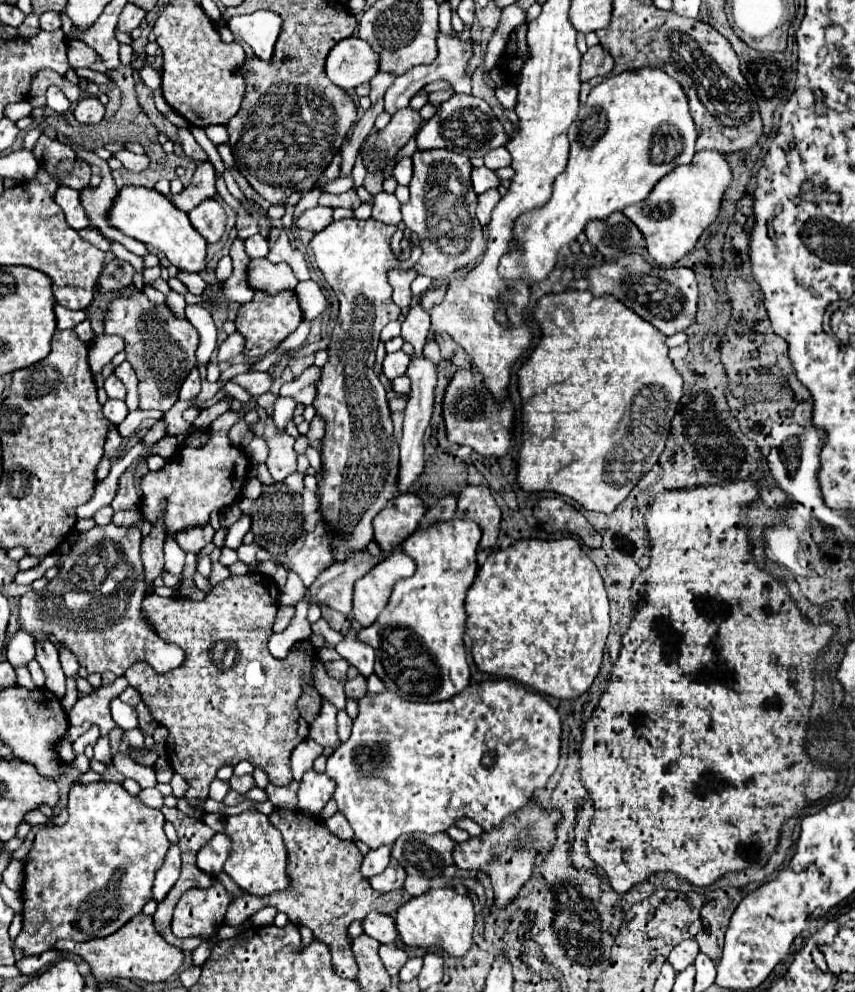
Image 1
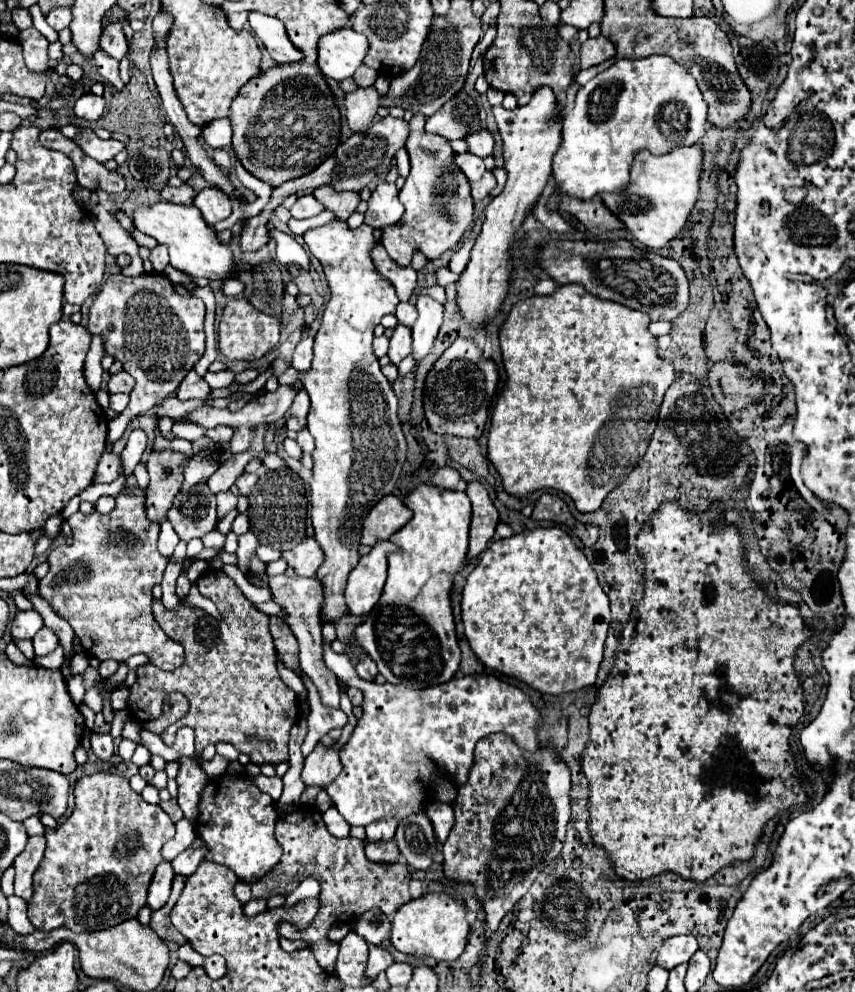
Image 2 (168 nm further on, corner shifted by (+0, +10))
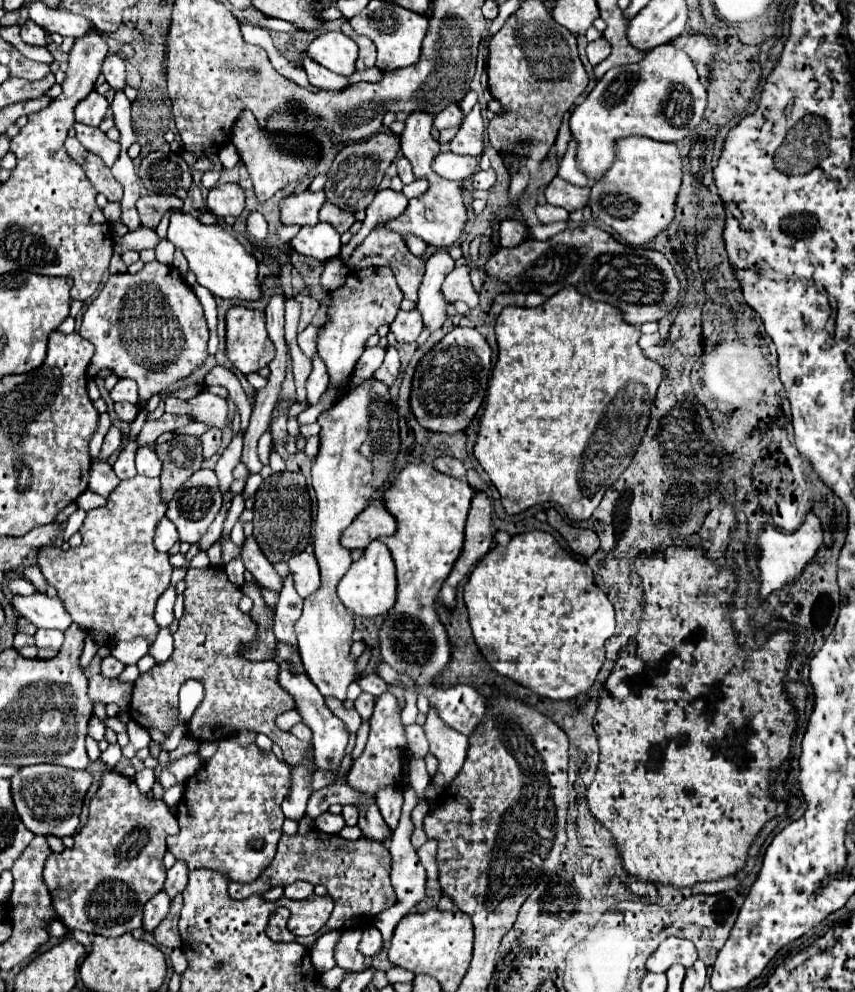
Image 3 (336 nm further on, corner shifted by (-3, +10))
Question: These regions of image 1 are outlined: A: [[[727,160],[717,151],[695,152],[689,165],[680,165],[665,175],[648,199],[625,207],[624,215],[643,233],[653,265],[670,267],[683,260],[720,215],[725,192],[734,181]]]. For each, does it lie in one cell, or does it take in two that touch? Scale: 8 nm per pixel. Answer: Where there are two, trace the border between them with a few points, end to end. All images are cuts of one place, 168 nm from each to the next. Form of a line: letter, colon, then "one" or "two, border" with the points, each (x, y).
A: one

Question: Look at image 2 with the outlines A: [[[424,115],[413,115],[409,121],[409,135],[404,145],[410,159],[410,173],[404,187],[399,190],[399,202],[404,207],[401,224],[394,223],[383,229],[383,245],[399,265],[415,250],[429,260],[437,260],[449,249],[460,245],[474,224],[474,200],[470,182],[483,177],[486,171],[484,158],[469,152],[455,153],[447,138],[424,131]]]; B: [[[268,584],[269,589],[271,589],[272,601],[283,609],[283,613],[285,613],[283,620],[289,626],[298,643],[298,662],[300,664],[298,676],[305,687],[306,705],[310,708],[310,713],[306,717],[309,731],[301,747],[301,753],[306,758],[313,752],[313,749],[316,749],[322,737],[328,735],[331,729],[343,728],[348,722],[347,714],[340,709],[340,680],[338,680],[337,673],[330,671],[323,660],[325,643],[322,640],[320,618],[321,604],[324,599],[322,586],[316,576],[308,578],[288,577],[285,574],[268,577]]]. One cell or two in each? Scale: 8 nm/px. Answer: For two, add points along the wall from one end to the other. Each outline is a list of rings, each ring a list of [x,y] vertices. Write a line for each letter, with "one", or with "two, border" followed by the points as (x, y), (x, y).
A: two, border (456, 153), (453, 156), (453, 163), (470, 181)
B: two, border (299, 669), (312, 680), (323, 704), (339, 708)

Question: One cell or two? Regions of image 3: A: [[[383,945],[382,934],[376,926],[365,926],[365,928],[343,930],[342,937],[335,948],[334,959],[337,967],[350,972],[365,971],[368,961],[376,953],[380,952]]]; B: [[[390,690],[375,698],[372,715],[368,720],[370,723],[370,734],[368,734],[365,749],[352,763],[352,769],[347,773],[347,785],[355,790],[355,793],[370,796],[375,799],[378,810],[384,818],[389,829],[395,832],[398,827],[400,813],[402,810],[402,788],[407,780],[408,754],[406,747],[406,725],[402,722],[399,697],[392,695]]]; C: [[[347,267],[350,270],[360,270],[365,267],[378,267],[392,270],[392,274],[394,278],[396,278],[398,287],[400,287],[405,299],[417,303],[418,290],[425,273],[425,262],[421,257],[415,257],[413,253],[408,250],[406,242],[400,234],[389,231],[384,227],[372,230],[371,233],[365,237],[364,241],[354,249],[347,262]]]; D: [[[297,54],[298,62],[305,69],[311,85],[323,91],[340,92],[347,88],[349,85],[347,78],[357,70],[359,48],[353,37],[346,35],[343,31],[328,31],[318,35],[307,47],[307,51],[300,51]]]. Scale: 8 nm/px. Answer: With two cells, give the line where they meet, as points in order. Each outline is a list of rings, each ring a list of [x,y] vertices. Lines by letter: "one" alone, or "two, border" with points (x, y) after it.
A: two, border (362, 929), (357, 948), (368, 960)
B: two, border (401, 789), (388, 785), (381, 789), (375, 798)
C: one
D: two, border (307, 51), (307, 54), (317, 63), (347, 77)

